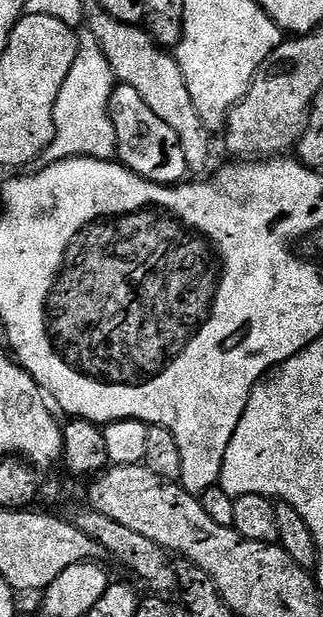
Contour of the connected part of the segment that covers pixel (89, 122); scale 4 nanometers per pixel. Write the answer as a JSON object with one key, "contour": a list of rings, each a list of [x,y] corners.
{"contour":[[[87,30],[81,31],[78,43],[80,49],[74,58],[74,66],[70,66],[70,74],[66,74],[62,90],[58,90],[58,102],[54,102],[56,137],[40,155],[41,165],[69,160],[75,156],[89,156],[99,160],[111,160],[116,156],[114,122],[110,122],[108,113],[110,94],[114,87],[112,67],[110,62],[106,62],[106,54],[102,54],[102,46],[98,46],[98,38],[94,38],[94,34]]]}

